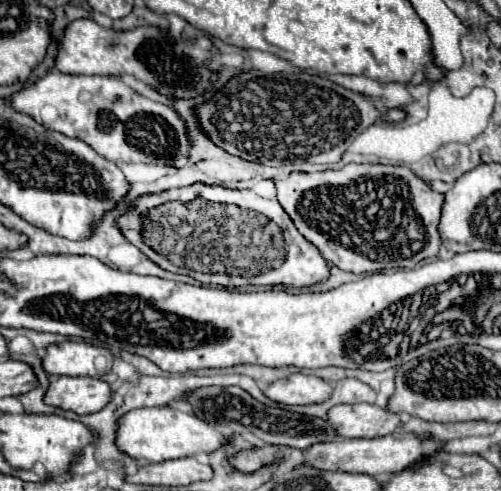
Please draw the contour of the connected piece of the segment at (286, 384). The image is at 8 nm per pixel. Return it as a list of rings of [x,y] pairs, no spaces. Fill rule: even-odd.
[[[292,373],[272,383],[264,393],[266,397],[282,405],[310,405],[330,399],[332,385],[316,375]]]

